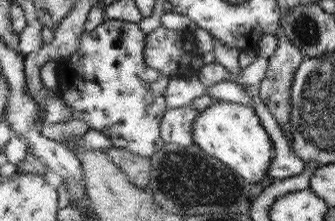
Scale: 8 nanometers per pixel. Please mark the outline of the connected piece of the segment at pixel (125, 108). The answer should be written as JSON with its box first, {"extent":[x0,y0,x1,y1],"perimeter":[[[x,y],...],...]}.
{"extent":[55,19,171,158],"perimeter":[[[105,19],[103,23],[98,25],[94,30],[92,30],[92,32],[85,31],[81,35],[80,47],[77,49],[77,52],[74,52],[69,57],[57,60],[58,86],[55,88],[55,92],[61,98],[61,100],[65,101],[67,108],[71,108],[71,116],[73,116],[73,118],[86,122],[88,131],[97,130],[102,132],[105,136],[109,137],[111,144],[113,144],[113,147],[115,148],[123,148],[127,150],[127,152],[131,152],[131,154],[137,154],[137,156],[150,158],[156,151],[159,151],[159,149],[163,147],[163,144],[165,144],[161,135],[161,125],[163,116],[165,116],[167,110],[165,108],[165,92],[171,78],[161,74],[158,70],[155,70],[154,67],[147,66],[147,64],[145,64],[143,54],[145,39],[146,34],[143,33],[143,30],[141,30],[138,23],[115,19]]]}

